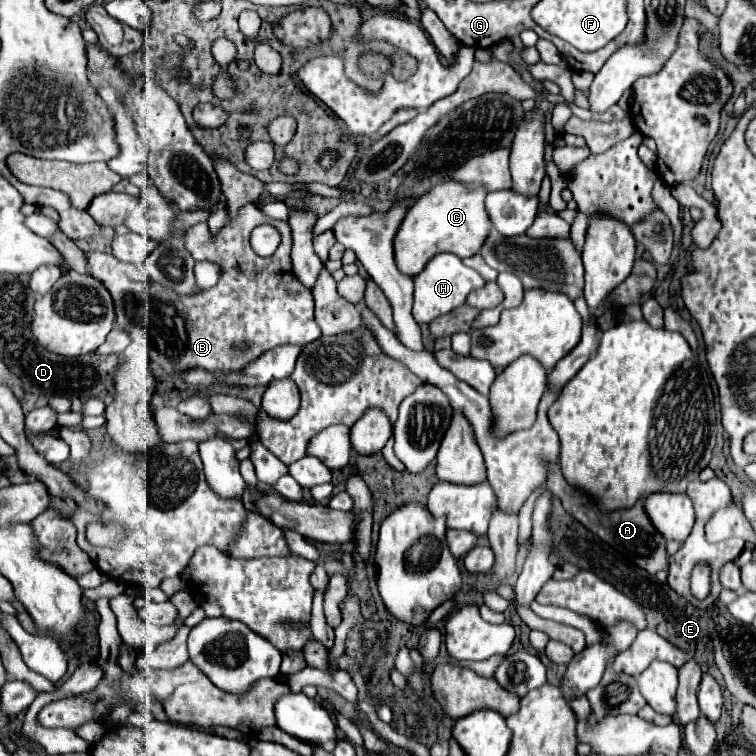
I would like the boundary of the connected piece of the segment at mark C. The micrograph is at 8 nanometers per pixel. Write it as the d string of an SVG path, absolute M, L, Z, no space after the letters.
M447 180L423 194L409 208L395 236L397 268L407 276L415 276L439 252L453 252L459 258L475 256L493 228L493 222L485 210L487 192L489 190L483 184L471 186L457 180Z

